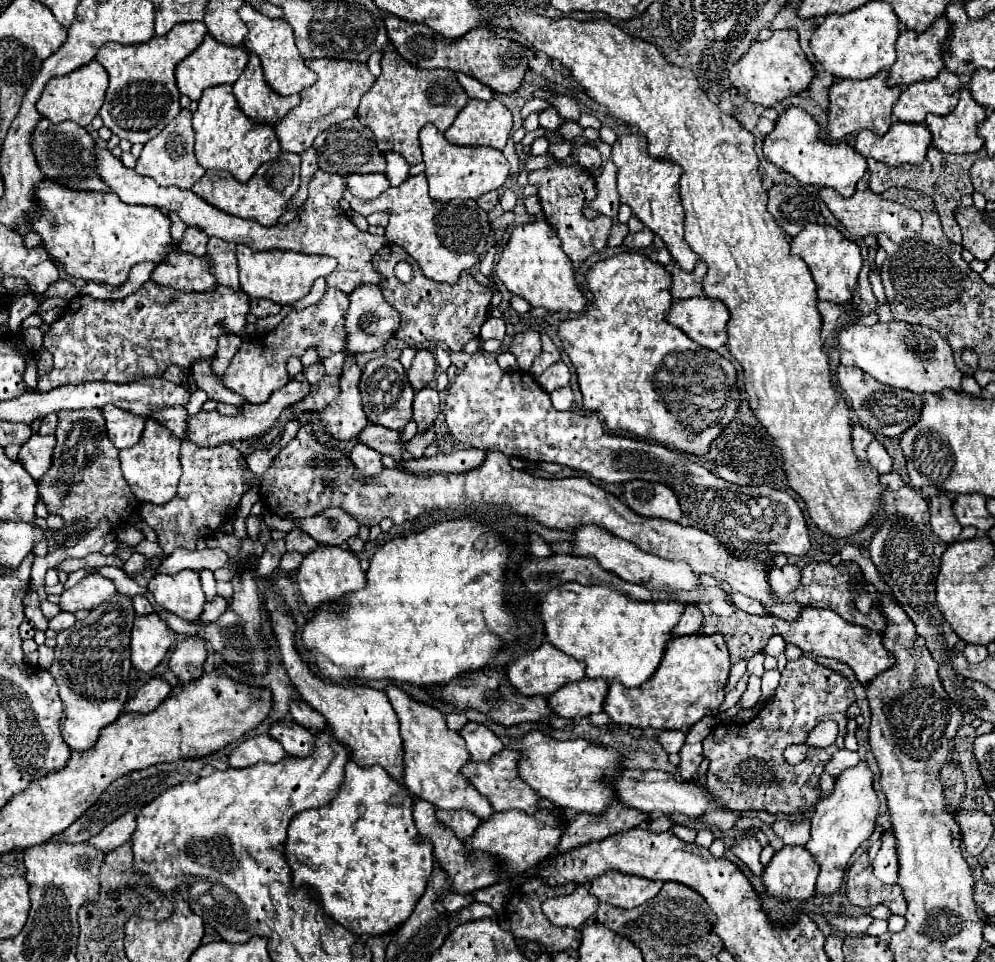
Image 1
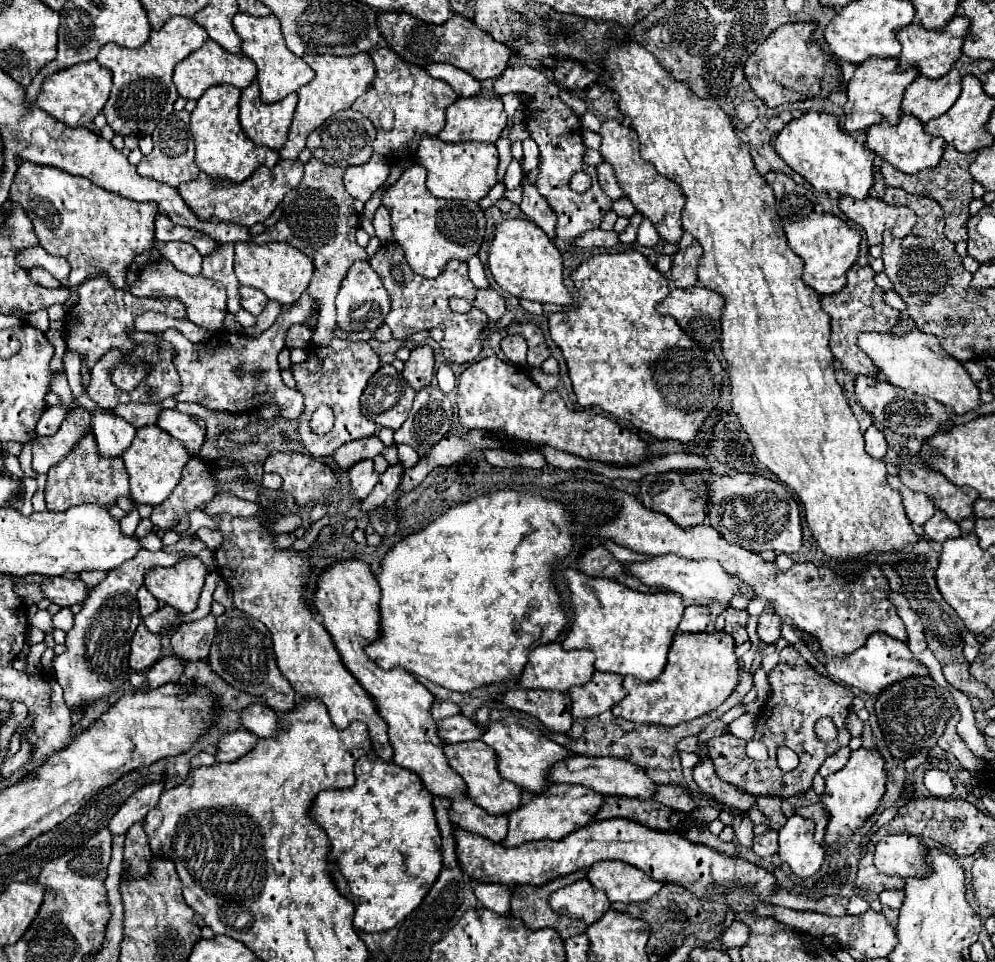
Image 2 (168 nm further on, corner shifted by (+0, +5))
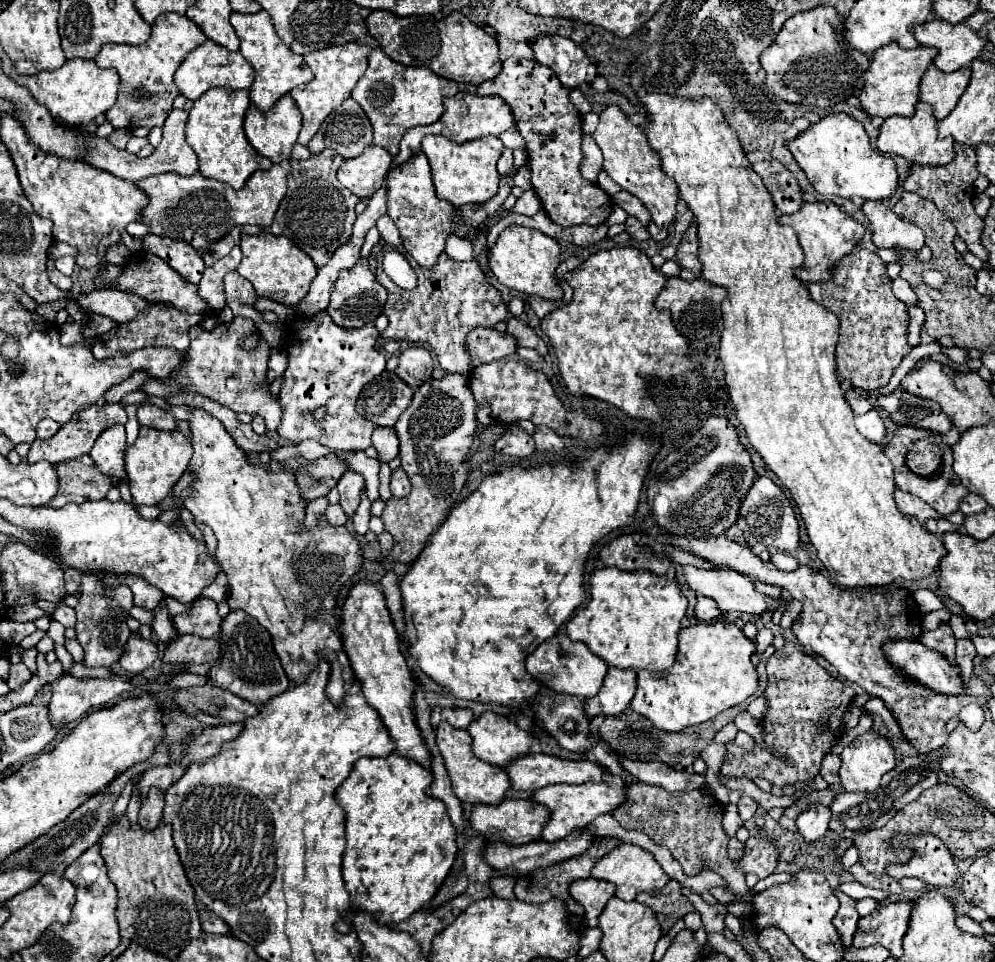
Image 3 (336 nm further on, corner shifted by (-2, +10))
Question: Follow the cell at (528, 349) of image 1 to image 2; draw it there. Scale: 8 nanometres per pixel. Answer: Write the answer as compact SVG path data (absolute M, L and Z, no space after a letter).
M513 334L513 336L505 336L501 340L501 350L503 354L507 356L507 360L515 366L521 366L521 368L527 368L527 342L521 334Z

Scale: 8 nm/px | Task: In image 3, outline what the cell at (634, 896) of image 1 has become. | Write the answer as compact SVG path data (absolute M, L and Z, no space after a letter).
M623 843L619 847L615 847L613 851L609 851L605 857L601 857L593 867L593 877L615 883L617 885L615 895L619 899L623 899L623 901L633 901L641 891L661 889L669 881L669 875L655 861L653 853L649 853L649 851L645 851L645 849L637 847L637 845L631 845L631 843Z

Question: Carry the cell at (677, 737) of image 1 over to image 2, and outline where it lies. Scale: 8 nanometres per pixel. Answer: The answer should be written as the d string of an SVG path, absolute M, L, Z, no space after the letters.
M689 736L689 738L679 740L677 748L679 748L679 750L685 750L685 752L697 752L701 758L707 758L707 748L705 748L705 744L699 744L699 740L697 740L695 736Z

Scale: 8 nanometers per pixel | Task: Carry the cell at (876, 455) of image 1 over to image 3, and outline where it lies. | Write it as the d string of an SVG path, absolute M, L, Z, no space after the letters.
M871 409L871 411L863 413L863 415L857 415L857 417L855 417L855 427L857 427L859 433L861 433L863 437L867 437L871 443L881 443L883 435L885 435L883 419L881 419L881 415L879 415L875 409Z

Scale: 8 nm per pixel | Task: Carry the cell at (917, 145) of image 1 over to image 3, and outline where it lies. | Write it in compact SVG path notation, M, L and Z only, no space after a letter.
M919 103L913 117L897 117L897 115L887 117L879 129L879 137L877 137L875 145L881 153L901 155L901 157L905 157L913 163L919 163L919 165L945 165L949 161L953 161L953 157L955 157L953 137L939 139L937 119L933 117L933 107L927 103Z

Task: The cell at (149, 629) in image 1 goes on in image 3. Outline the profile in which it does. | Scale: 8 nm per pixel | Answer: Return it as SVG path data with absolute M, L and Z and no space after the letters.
M133 633L129 637L129 641L125 643L125 653L121 655L119 663L121 667L131 673L131 675L139 675L143 673L155 659L159 657L157 645L153 641L145 641L141 639L137 633Z

